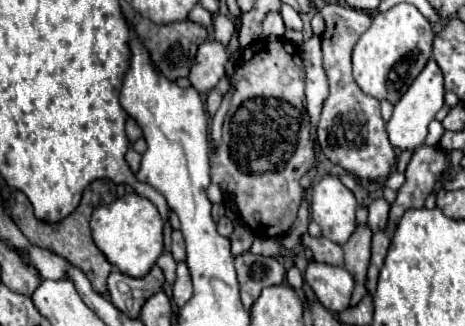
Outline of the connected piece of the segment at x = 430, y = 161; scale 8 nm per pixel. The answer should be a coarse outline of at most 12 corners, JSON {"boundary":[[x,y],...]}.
{"boundary":[[418,147],[406,183],[392,203],[392,229],[402,213],[424,207],[444,169],[440,147]]}

